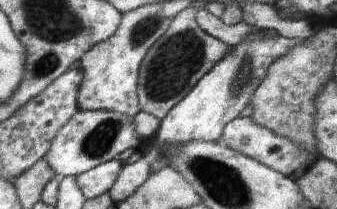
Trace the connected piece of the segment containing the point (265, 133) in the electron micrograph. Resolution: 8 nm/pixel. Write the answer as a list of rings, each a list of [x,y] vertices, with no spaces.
[[[250,117],[236,118],[231,122],[228,122],[222,130],[222,136],[218,138],[219,144],[227,145],[229,148],[240,152],[240,154],[248,156],[253,160],[256,160],[259,164],[264,164],[274,171],[280,172],[283,176],[294,178],[295,180],[300,179],[303,173],[304,166],[309,168],[310,165],[305,165],[308,162],[308,156],[302,152],[302,148],[292,140],[286,140],[284,136],[278,136],[260,126],[260,124],[254,124]]]

